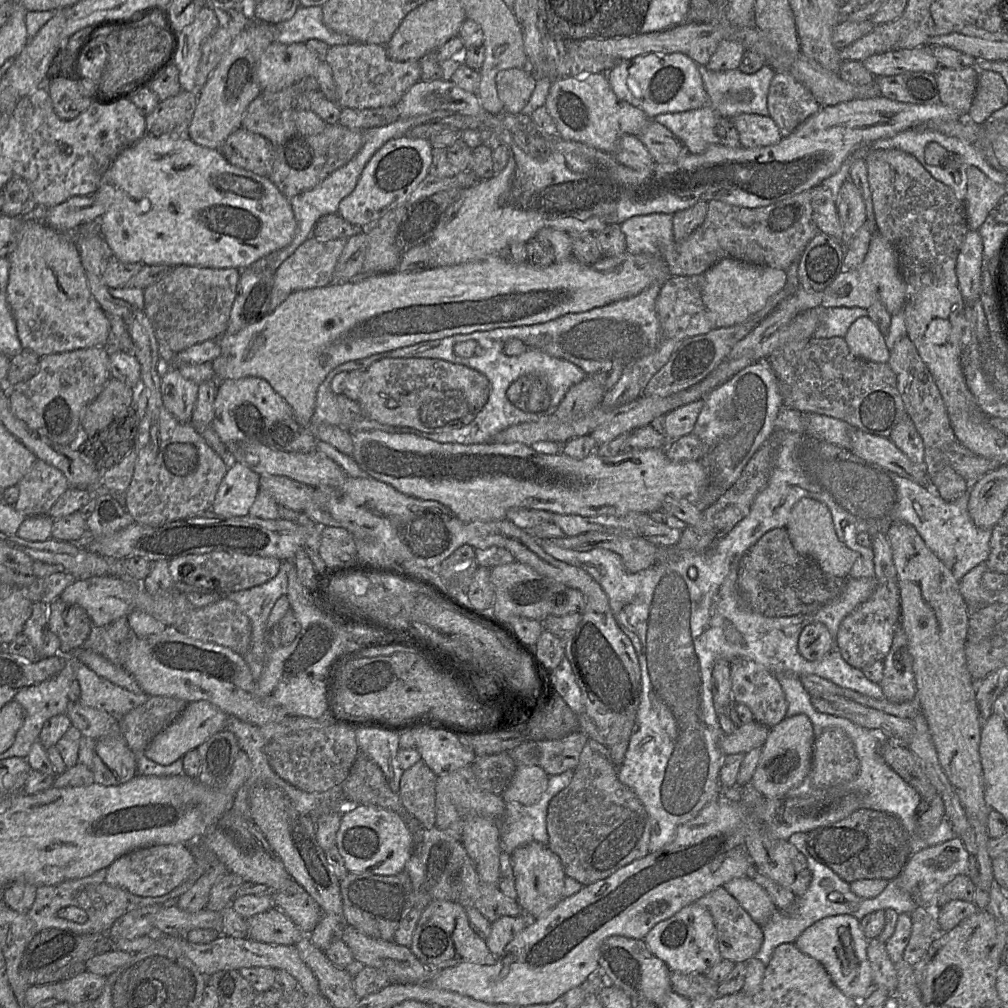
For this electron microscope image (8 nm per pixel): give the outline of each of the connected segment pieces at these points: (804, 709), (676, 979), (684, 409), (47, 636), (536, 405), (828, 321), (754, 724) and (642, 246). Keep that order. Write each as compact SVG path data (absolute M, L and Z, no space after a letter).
M784 671L773 673L777 681L780 683L787 702L786 716L796 714L805 714L809 720L817 723L837 723L836 716L822 713L816 710L811 703L811 696L802 686L798 676Z
M677 971L670 972L670 982L673 992L692 1000L699 995L710 999L718 997L717 985L704 973L685 974Z
M699 400L678 407L662 416L658 424L666 441L674 441L691 434L703 405L704 400Z
M33 603L32 613L24 625L22 635L35 648L38 660L54 657L59 653L59 638L48 628L48 603Z
M533 374L523 375L507 389L508 400L524 412L545 413L550 407L550 395L544 380Z
M837 307L821 312L814 338L844 338L849 327L859 318L868 316L865 308Z
M756 720L742 723L734 733L723 735L720 740L720 748L725 755L747 753L753 748L762 747L769 729Z
M652 213L633 216L622 224L626 250L633 254L661 255L664 247L673 242L673 215Z

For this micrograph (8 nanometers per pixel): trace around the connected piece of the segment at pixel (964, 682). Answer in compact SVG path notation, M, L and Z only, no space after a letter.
M895 522L887 536L898 575L901 622L913 657L918 707L927 720L941 768L967 817L987 824L991 809L984 798L979 755L981 720L975 698L977 683L967 669L965 654L970 615L959 591L960 582L912 525Z

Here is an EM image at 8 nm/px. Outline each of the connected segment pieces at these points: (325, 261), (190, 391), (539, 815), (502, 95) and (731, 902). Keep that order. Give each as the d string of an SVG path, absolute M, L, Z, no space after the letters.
M314 236L300 245L274 272L271 312L295 292L321 288L334 283L334 269L344 246L345 240L319 239Z
M168 366L161 378L161 394L167 410L181 423L191 424L199 385Z
M574 770L550 776L548 787L540 800L530 806L505 802L505 813L499 821L502 851L512 854L530 842L548 845L547 814L550 801L572 781Z
M510 68L497 74L497 92L504 114L521 114L533 94L536 80L528 68Z
M718 887L695 901L707 909L717 932L718 948L723 959L746 962L755 957L763 942L762 928L724 887Z

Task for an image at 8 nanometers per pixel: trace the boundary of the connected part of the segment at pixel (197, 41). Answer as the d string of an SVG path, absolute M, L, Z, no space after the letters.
M204 7L191 24L184 27L181 31L176 31L176 51L173 63L179 70L179 83L182 91L196 92L196 76L202 56L202 46L215 32L218 24L218 19L214 11L209 7Z

